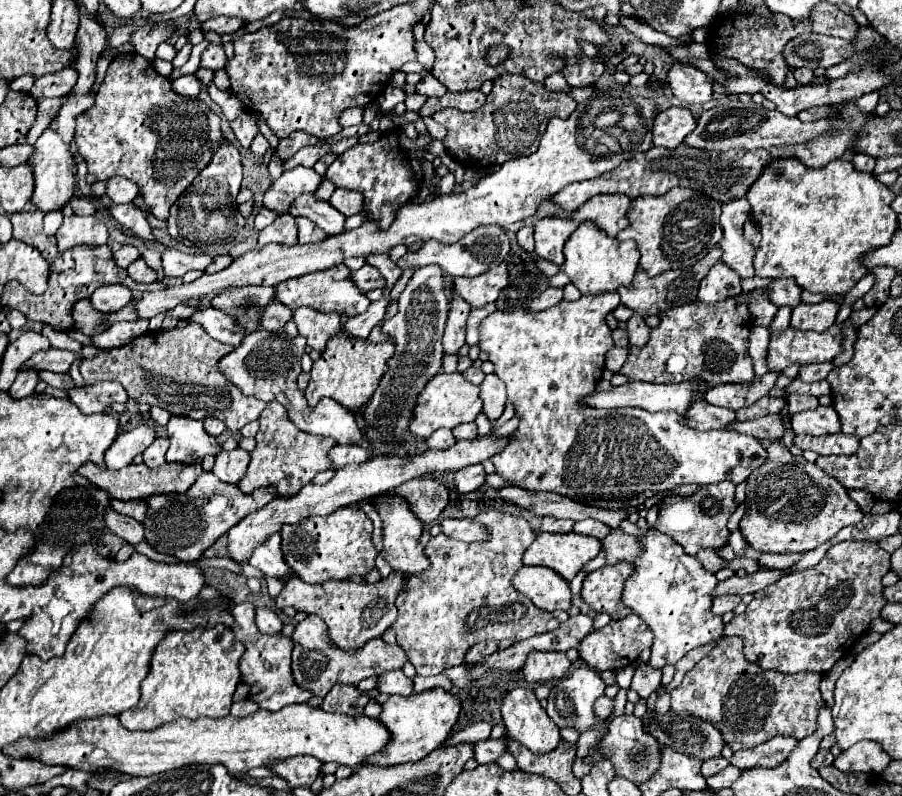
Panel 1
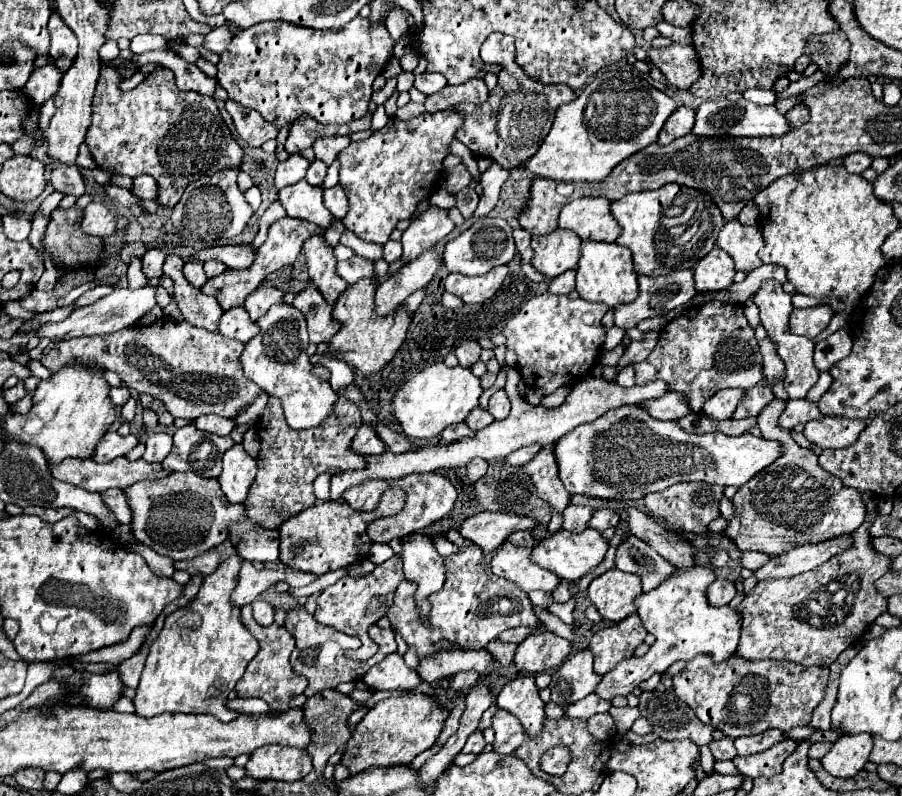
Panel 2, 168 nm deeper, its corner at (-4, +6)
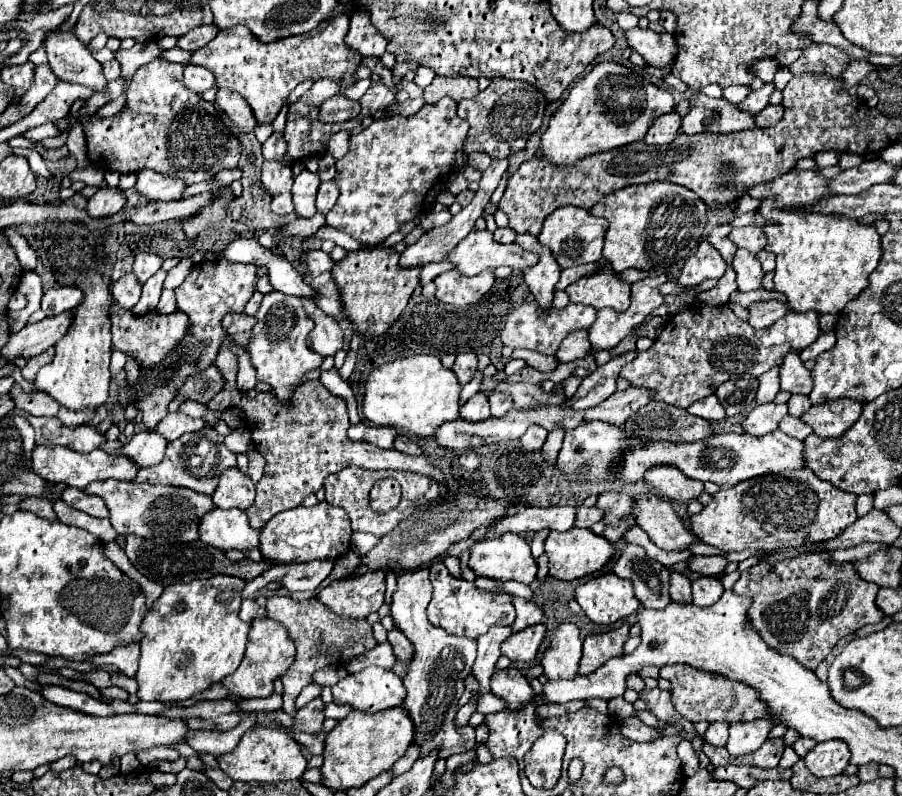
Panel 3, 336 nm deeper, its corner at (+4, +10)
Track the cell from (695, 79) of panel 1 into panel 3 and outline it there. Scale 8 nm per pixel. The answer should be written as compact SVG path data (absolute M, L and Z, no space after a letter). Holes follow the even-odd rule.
M628 29L624 31L624 37L628 45L640 53L648 65L652 67L666 67L668 63L674 61L678 47L674 41L674 35L670 33L656 33L652 29Z

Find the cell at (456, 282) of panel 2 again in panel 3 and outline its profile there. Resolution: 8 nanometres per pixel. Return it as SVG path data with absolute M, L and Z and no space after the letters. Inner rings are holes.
M452 269L434 279L436 283L436 299L454 307L464 307L482 299L484 293L490 291L494 283L492 271L482 271L480 275L468 277L460 275L460 271Z

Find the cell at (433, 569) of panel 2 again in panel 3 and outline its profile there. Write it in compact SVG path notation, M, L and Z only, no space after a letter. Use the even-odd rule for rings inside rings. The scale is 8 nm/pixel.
M428 569L406 571L398 577L398 589L392 595L390 617L394 625L408 637L412 643L414 655L408 665L408 673L404 675L404 687L408 689L408 697L402 707L408 711L414 723L414 739L420 747L420 757L438 751L438 759L448 759L456 753L464 753L476 747L474 727L456 727L456 711L458 699L464 693L464 679L472 673L472 663L476 659L476 641L468 637L456 637L446 633L440 627L434 627L426 619L426 607L430 603L432 585L428 579Z

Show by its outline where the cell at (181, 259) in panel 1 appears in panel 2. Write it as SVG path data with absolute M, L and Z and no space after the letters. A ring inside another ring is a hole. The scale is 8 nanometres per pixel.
M210 247L210 249L202 249L194 253L192 259L196 261L220 259L226 265L230 265L230 269L248 269L254 261L254 255L256 251L250 247Z

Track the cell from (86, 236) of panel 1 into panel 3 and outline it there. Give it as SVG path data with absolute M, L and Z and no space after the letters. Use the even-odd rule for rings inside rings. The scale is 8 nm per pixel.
M100 187L90 199L88 199L88 213L92 217L108 217L118 213L126 205L126 195L120 187Z

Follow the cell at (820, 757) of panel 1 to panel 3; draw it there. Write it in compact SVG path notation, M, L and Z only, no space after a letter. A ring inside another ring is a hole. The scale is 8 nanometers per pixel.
M800 737L794 745L792 745L792 749L798 753L798 757L806 757L806 753L812 749L816 745L816 741L814 739L808 739L808 737Z

